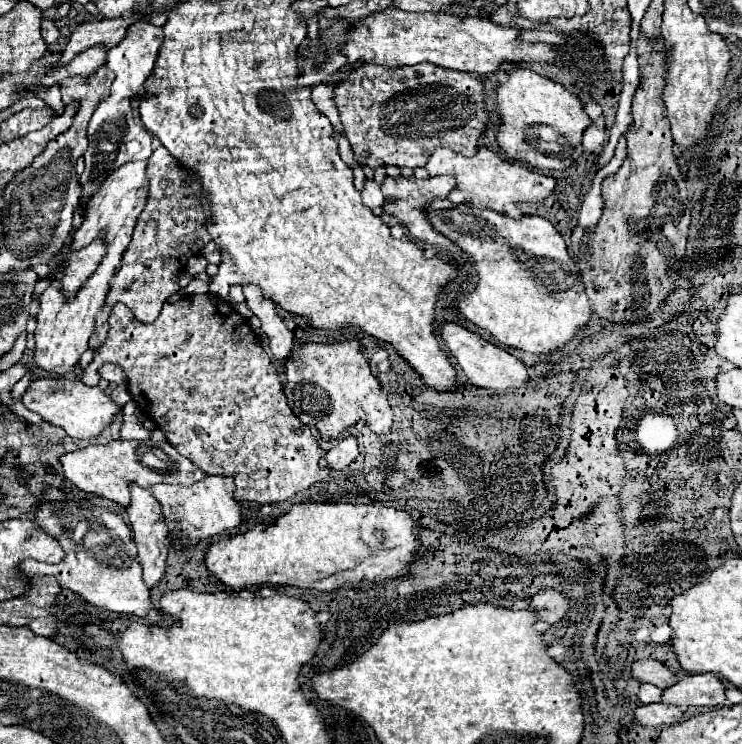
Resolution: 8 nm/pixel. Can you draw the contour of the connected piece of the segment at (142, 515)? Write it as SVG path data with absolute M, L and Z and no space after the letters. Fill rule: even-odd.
M129 485L131 491L131 503L127 507L129 513L129 527L131 527L131 539L137 547L137 563L143 567L143 581L147 587L153 587L155 583L161 581L165 573L165 559L167 559L167 547L165 547L165 537L167 537L167 525L165 517L161 517L161 503L151 495L149 489L141 489L139 485Z

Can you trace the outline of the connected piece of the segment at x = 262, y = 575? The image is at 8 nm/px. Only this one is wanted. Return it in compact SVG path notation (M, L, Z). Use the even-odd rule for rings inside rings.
M293 503L291 509L287 513L283 513L281 517L277 517L275 523L271 525L255 525L253 529L245 531L245 533L239 533L239 535L227 535L225 539L219 539L215 543L209 545L207 553L205 553L205 567L211 575L215 575L223 585L229 585L233 589L247 589L251 585L263 585L263 583L271 583L271 585L293 585L293 587L303 587L303 589L319 589L319 583L331 575L339 575L339 571L347 571L347 569L353 569L351 573L351 581L353 583L359 583L361 579L367 579L367 581L385 581L385 579L393 579L393 577L399 577L399 575L405 575L407 571L407 565L409 561L413 559L413 555L417 553L419 549L419 541L417 541L417 535L413 533L413 519L409 517L409 513L405 511L399 511L399 509L393 509L393 507L381 507L381 505L353 505L353 503Z

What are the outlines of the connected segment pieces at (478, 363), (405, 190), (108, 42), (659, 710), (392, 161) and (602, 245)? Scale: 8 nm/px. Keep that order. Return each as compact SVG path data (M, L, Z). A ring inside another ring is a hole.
M441 323L439 337L443 339L447 351L457 359L457 365L467 375L469 383L473 383L475 387L491 387L497 391L507 391L507 389L525 385L525 381L529 377L527 367L517 357L513 357L505 347L493 345L493 343L485 341L483 337L479 337L477 333L465 329L457 323Z
M399 175L399 177L385 177L383 183L381 183L381 191L385 193L383 213L389 215L389 217L399 219L399 223L405 225L405 227L411 231L411 235L413 235L415 239L425 241L425 243L431 243L431 245L437 245L437 247L443 247L443 249L447 249L447 251L451 251L451 253L459 253L461 257L465 257L465 255L459 251L457 245L453 245L447 237L439 235L439 233L431 227L431 223L423 217L425 205L427 205L433 197L447 197L447 193L453 189L453 185L455 185L455 179L449 177L449 175L439 175L439 177L429 177L429 179L411 179L411 177L403 177L403 175Z
M95 19L81 23L61 51L61 61L71 61L77 53L83 53L95 45L103 45L105 49L115 47L125 37L131 23L135 23L135 19Z
M651 703L639 705L635 709L635 723L643 727L661 727L661 725L675 725L683 719L683 711L673 705L665 703Z
M363 65L345 77L333 95L333 101L339 109L339 117L349 139L355 159L369 167L379 165L397 165L397 167L425 167L433 149L443 145L457 153L475 155L477 141L485 129L489 113L483 105L483 85L473 73L461 73L453 69L439 69L437 65L403 65L401 69L385 69L383 65Z
M639 31L639 39L637 39L637 55L639 55L639 87L633 95L633 129L627 131L627 159L623 161L621 169L615 175L605 177L603 185L601 185L601 195L603 195L603 215L595 227L595 231L591 235L583 237L583 243L587 243L591 247L591 259L585 261L581 257L579 261L579 269L581 269L581 277L583 277L583 285L587 289L587 297L593 303L593 311L607 319L607 321L641 321L645 319L645 301L649 301L649 289L653 289L653 285L657 285L657 281L665 281L665 261L681 261L685 255L685 243L687 243L687 233L689 233L689 223L691 223L691 209L689 209L689 197L687 197L687 189L685 189L685 181L679 173L679 165L677 165L677 157L673 155L673 137L671 137L671 129L669 129L669 119L665 117L665 105L661 101L661 93L665 89L665 41L661 41L661 35L655 39L649 39L643 35L643 31Z

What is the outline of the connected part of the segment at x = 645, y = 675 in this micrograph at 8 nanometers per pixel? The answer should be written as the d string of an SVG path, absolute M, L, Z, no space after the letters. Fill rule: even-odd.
M653 659L635 661L631 667L631 677L635 677L639 683L651 683L659 689L667 689L669 685L677 683L677 675L671 673L663 663Z

